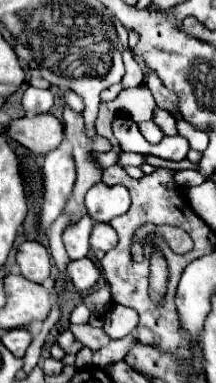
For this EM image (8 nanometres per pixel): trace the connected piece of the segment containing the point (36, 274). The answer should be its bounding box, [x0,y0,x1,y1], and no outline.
[17,241,51,283]

